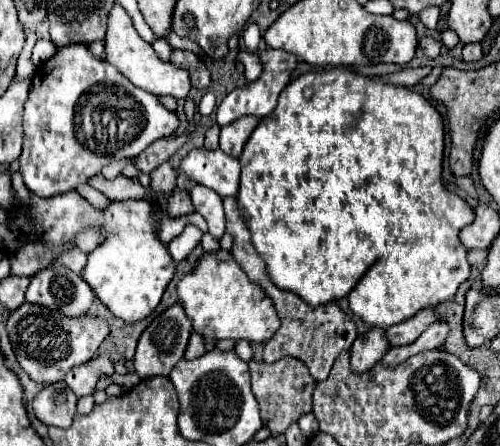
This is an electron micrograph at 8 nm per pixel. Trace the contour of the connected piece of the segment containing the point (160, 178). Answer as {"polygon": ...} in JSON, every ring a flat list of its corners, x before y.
{"polygon":[[162,164,152,172,150,186,152,186,154,194,160,194,160,192,170,192,174,188,174,182,176,182,174,168,170,164]]}

